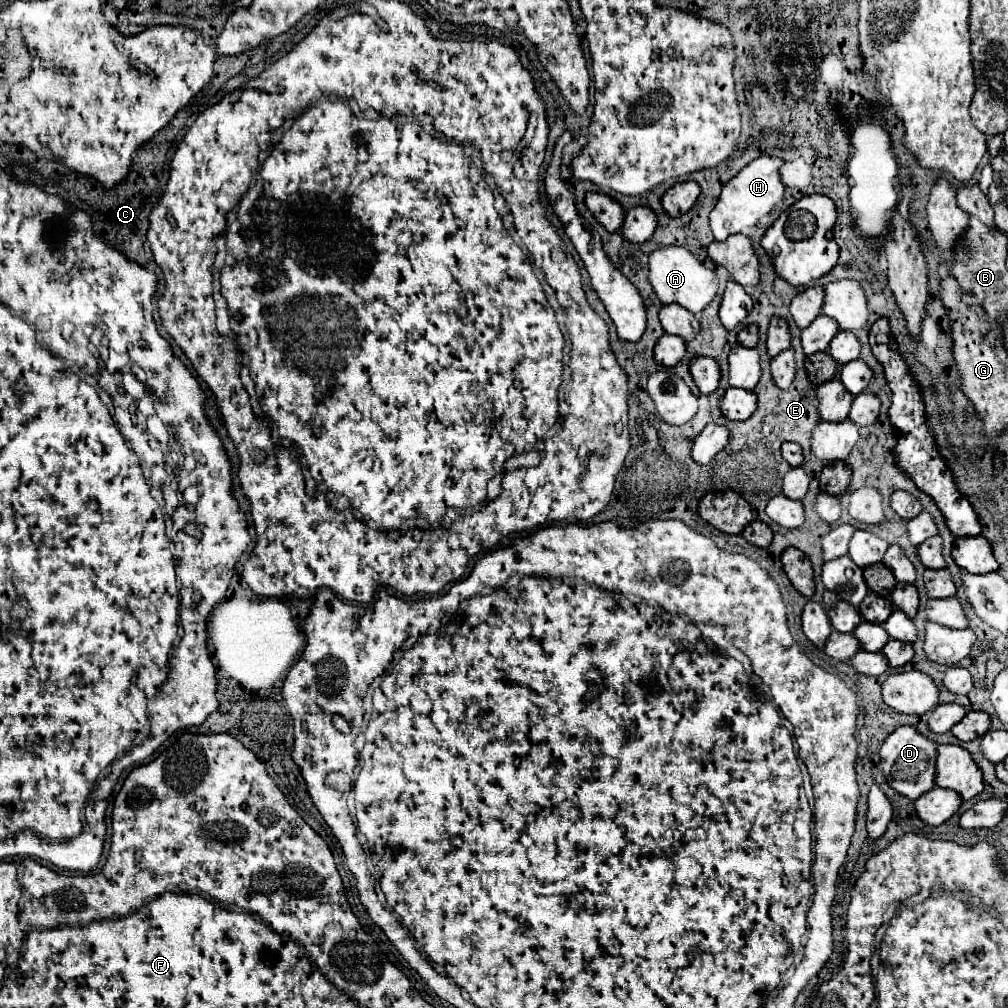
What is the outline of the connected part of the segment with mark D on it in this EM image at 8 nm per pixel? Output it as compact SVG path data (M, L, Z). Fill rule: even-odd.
M899 726L881 746L881 770L899 794L917 800L921 794L929 792L935 786L937 770L937 742L923 736L915 726Z

